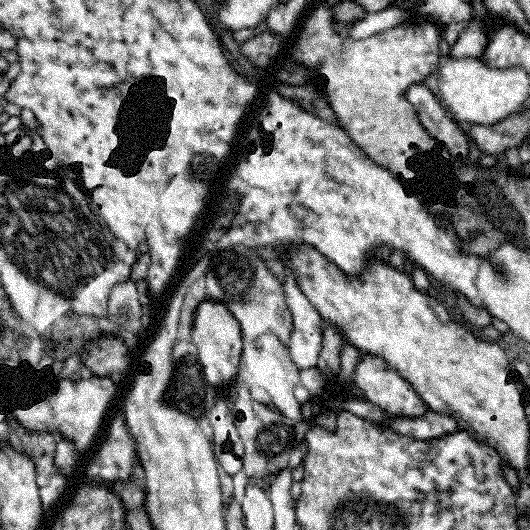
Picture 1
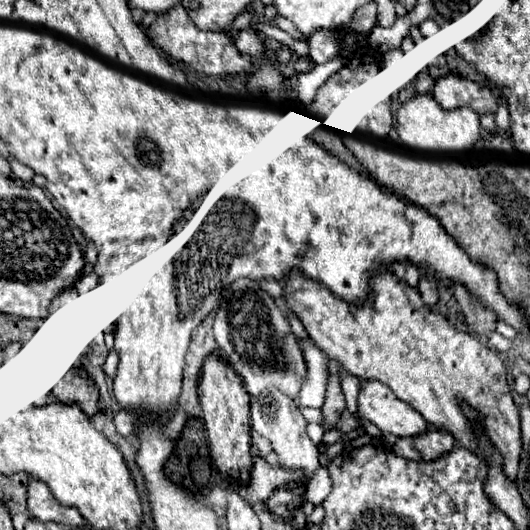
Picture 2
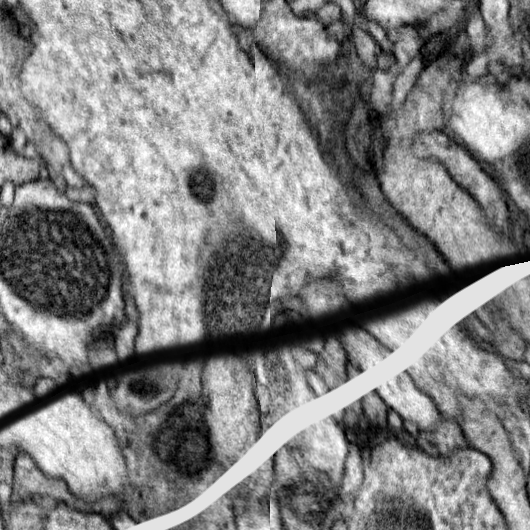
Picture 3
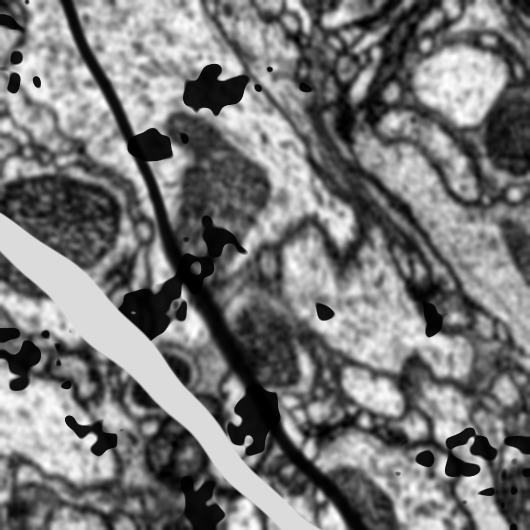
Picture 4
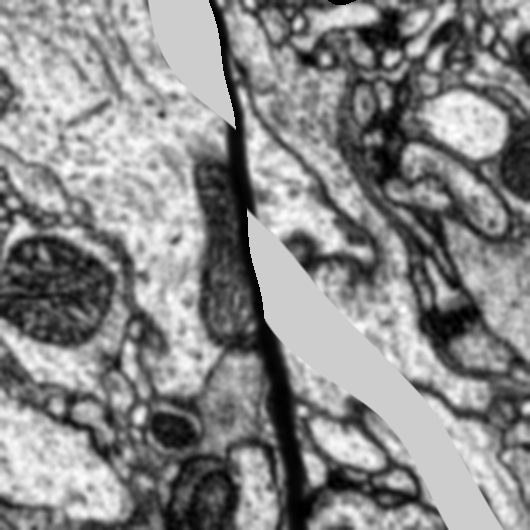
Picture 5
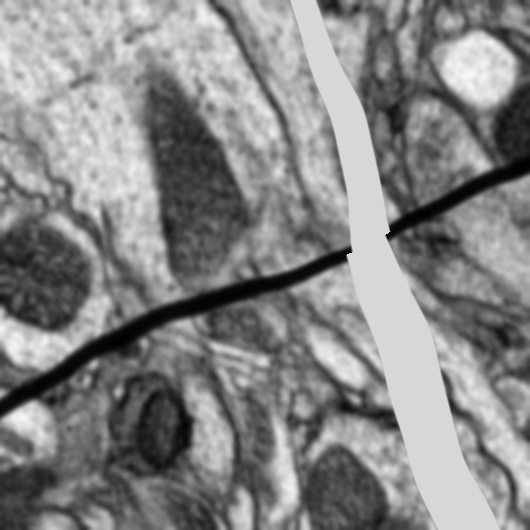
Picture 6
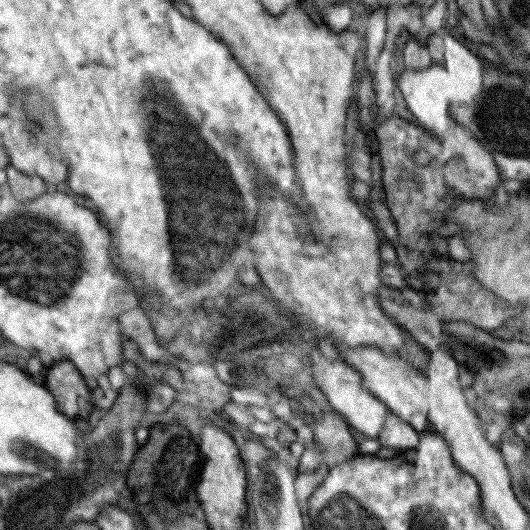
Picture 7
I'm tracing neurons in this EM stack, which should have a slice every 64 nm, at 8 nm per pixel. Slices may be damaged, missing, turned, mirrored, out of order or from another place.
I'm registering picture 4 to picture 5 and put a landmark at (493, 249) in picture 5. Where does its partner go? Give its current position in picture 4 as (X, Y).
(464, 219)

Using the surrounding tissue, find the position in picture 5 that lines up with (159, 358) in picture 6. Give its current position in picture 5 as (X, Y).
(213, 442)

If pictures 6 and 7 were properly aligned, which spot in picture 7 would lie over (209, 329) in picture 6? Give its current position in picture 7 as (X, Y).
(232, 379)

